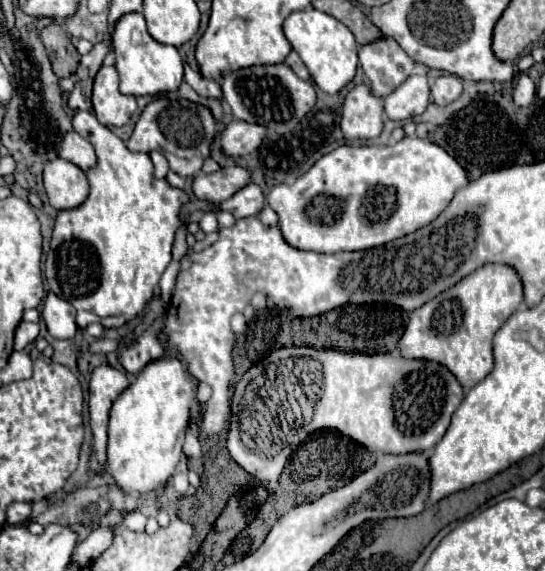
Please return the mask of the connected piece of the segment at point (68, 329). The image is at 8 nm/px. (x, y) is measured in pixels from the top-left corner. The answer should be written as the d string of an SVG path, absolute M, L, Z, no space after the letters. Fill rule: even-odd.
M48 292L46 300L44 300L42 318L48 326L48 332L54 338L58 338L58 340L74 338L74 334L78 332L74 316L76 316L76 310L72 310L72 304L68 304L62 298L56 298L56 294Z

